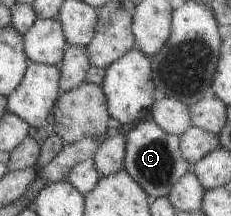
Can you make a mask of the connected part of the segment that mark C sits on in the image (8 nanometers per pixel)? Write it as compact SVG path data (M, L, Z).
M139 120L133 129L124 134L124 157L122 169L144 190L148 199L166 196L170 187L190 168L180 157L177 135L164 133L152 120Z

